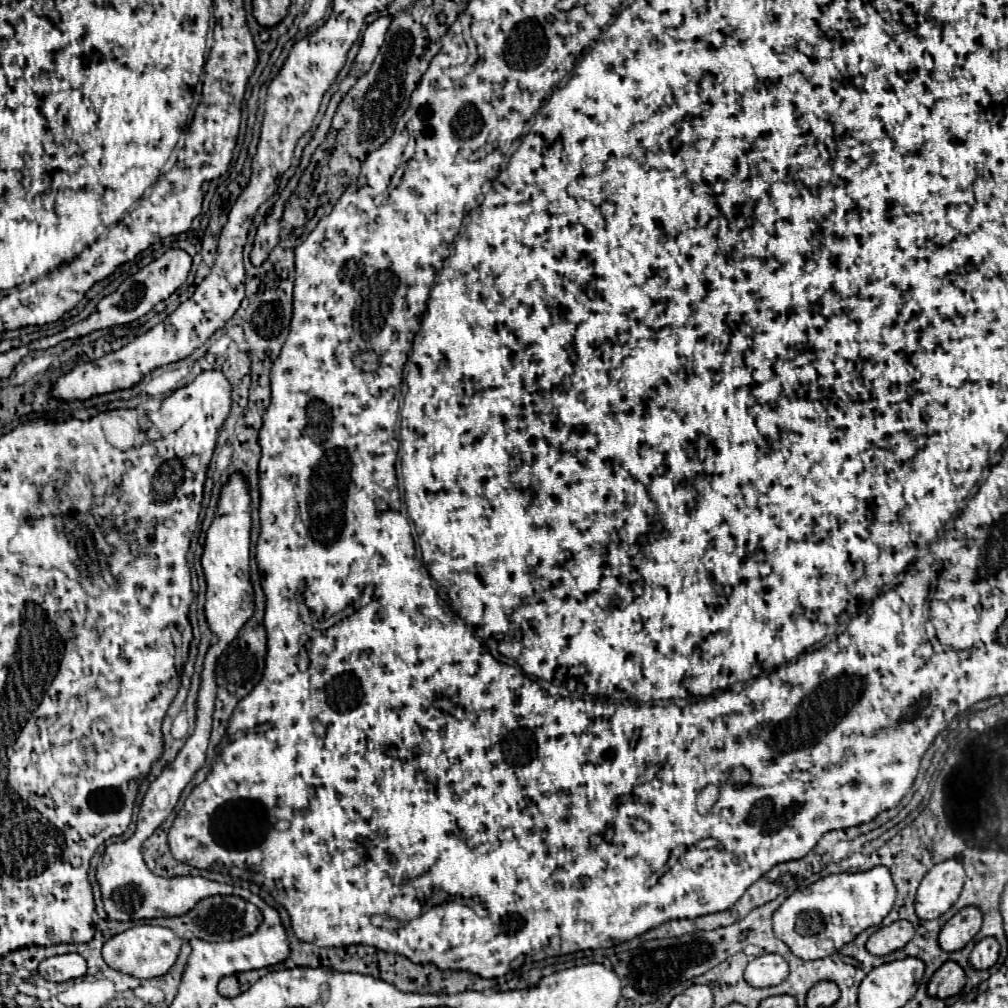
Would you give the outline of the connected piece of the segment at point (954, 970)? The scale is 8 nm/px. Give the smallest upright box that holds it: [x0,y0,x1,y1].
[927,963,965,999]

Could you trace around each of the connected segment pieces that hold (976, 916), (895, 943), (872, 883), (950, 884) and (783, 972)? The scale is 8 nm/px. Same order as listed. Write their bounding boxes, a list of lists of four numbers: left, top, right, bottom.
[[939,907,983,951],[867,921,913,955],[773,867,895,959],[915,859,965,919],[745,953,789,987]]

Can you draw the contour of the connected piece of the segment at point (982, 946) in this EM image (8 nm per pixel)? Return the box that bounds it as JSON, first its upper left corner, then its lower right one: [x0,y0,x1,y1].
[969,937,999,969]

